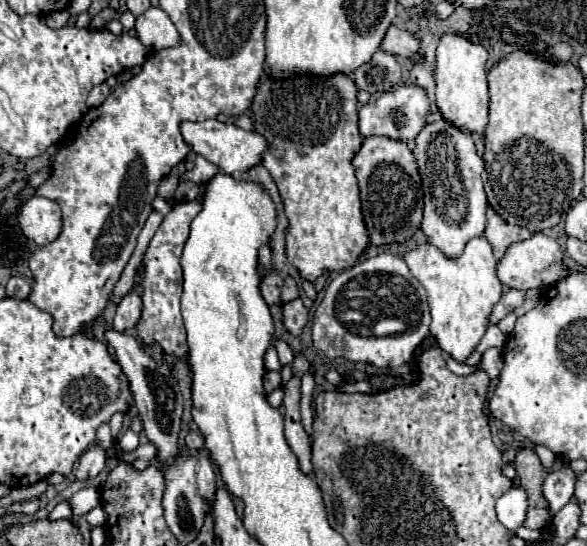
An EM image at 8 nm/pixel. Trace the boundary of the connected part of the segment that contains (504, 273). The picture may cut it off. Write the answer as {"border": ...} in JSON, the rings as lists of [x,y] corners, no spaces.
{"border":[[[534,234],[528,240],[514,242],[514,246],[508,246],[506,254],[498,260],[498,280],[510,288],[518,290],[530,290],[530,288],[540,288],[540,286],[552,286],[560,280],[564,280],[570,272],[564,268],[562,262],[562,250],[556,244],[556,240],[544,236],[544,234]]]}

